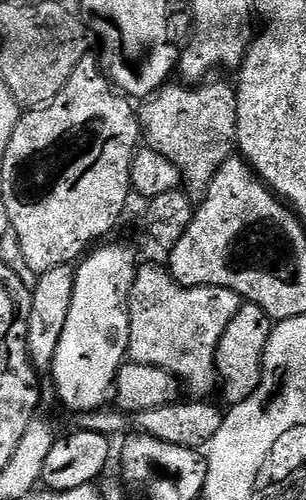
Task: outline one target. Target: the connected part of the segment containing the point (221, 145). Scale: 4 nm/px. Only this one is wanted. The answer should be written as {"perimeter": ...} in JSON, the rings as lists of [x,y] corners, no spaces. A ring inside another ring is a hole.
{"perimeter":[[[186,82],[174,83],[165,84],[137,109],[140,132],[145,147],[160,150],[164,158],[176,162],[185,192],[191,200],[201,202],[212,178],[216,178],[216,170],[235,155],[238,93],[233,83],[198,82],[193,86]]]}

